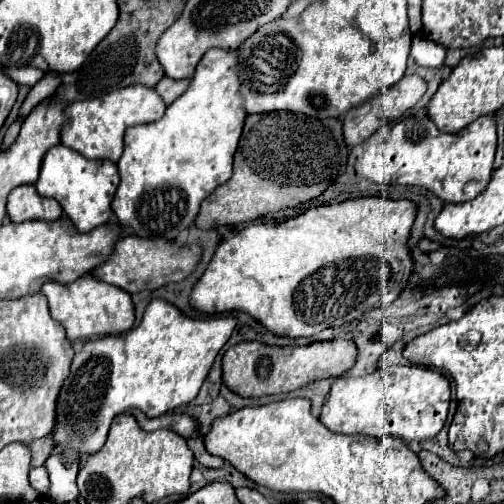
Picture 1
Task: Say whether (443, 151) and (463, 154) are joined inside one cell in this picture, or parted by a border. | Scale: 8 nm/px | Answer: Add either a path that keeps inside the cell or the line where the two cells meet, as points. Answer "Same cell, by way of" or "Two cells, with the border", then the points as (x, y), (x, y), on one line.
Same cell, by way of (454, 151)

